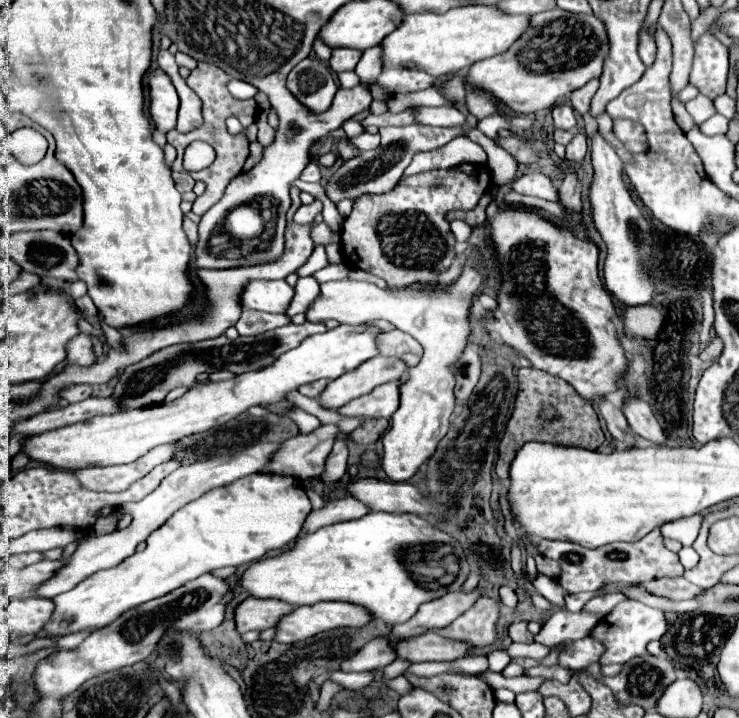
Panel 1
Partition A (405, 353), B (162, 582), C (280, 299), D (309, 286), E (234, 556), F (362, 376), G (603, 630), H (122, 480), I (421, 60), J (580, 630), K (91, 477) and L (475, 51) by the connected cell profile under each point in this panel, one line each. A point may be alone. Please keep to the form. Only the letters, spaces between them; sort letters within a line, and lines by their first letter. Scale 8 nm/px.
A
B E
C
D
F
G
H K
I L
J

